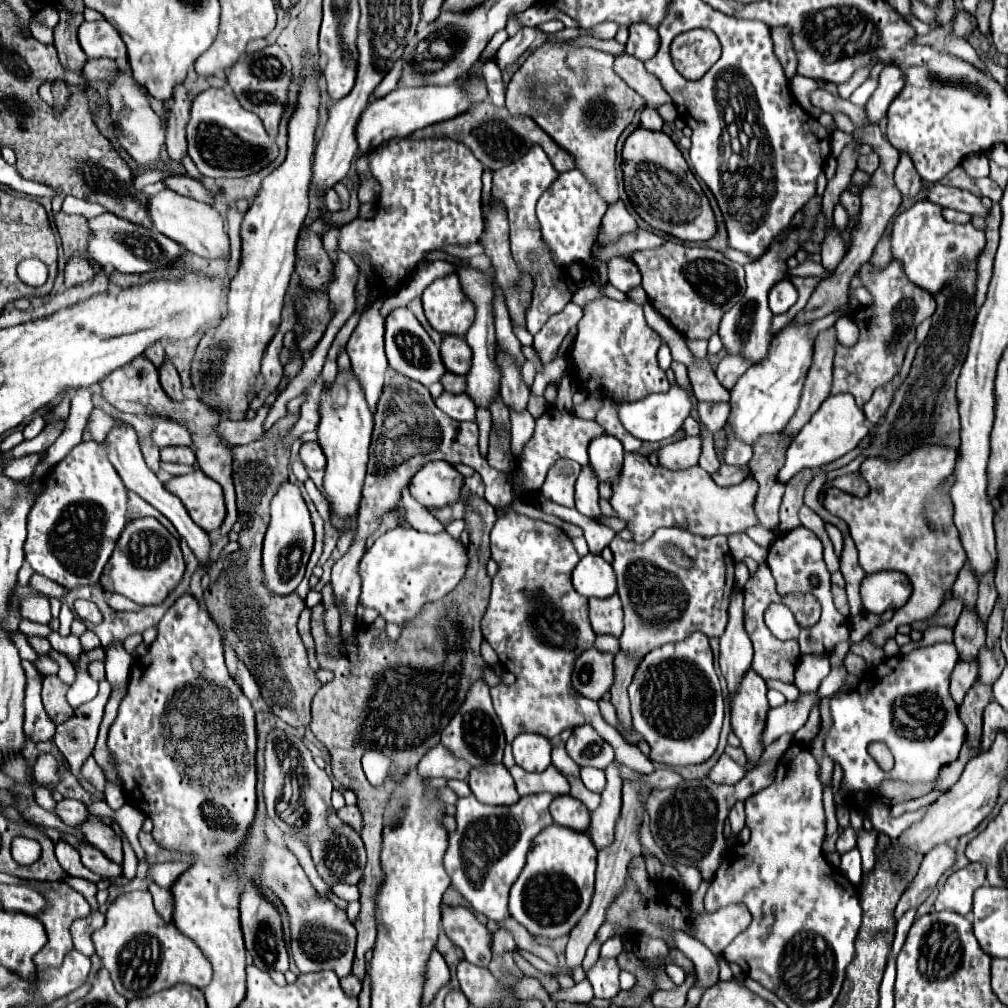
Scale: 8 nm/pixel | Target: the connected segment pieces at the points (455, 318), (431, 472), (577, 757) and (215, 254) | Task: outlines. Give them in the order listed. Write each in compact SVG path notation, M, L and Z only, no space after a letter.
M451 274L429 284L421 296L429 324L441 334L465 336L473 324L473 302L465 296L459 276Z
M427 462L411 480L411 496L427 508L443 508L461 500L463 476L449 462Z
M577 726L567 740L567 754L579 766L593 766L605 770L613 762L613 748L591 728Z
M163 190L157 196L149 198L149 216L153 220L153 226L187 248L189 252L203 256L203 258L225 258L229 256L229 236L225 232L225 220L223 216L209 204L197 202L193 198L185 198L175 194L173 190Z

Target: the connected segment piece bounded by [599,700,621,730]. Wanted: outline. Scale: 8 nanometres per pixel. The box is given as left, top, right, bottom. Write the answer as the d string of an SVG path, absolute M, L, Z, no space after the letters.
M599 702L599 708L601 708L601 714L603 714L603 718L611 724L611 726L615 726L617 730L621 730L621 722L617 720L617 712L615 712L615 708L613 708L613 704L611 702Z

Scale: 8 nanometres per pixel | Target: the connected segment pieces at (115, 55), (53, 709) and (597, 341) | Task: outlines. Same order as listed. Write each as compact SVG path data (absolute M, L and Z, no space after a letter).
M83 22L79 28L79 44L89 58L111 58L111 60L127 60L125 42L119 32L107 22Z
M57 676L43 678L43 706L53 724L63 724L73 714L73 708L65 700L65 692L67 684L63 684Z
M601 296L583 306L583 318L577 324L577 336L569 360L573 366L573 378L589 394L597 392L603 396L605 402L595 420L607 430L607 434L613 434L627 452L637 452L641 448L641 440L629 436L629 432L621 428L617 406L621 402L633 402L649 394L669 390L667 376L657 364L657 350L661 342L661 336L647 326L643 306L633 300L625 298L619 302Z

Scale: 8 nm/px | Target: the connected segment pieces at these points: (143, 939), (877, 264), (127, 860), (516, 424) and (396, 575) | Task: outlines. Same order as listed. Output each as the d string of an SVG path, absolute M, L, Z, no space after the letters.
M149 892L121 894L107 910L107 922L101 930L93 932L93 944L103 966L109 970L111 980L125 1000L147 998L173 984L185 982L203 990L211 982L211 964L205 960L199 946L183 936L175 924L163 922L155 912Z
M885 232L881 236L881 240L877 242L877 248L873 250L873 256L871 256L869 264L873 268L885 268L885 264L889 264L891 260L893 260L893 256L891 256L891 248L889 248L889 234Z
M122 834L121 837L122 845L123 845L123 853L124 853L124 859L123 859L123 876L126 877L129 880L132 880L136 876L137 866L138 866L138 859L135 855L135 852L133 851L131 845L129 844L129 841L127 838L125 838L125 835Z
M509 408L509 416L511 416L511 452L517 458L517 452L523 448L525 440L533 436L535 418L527 410L513 412L513 408Z
M397 526L395 530L381 534L359 564L363 580L361 604L377 608L387 622L405 626L425 602L449 594L465 576L467 564L469 558L465 544L445 530L439 534L423 534L413 528Z

